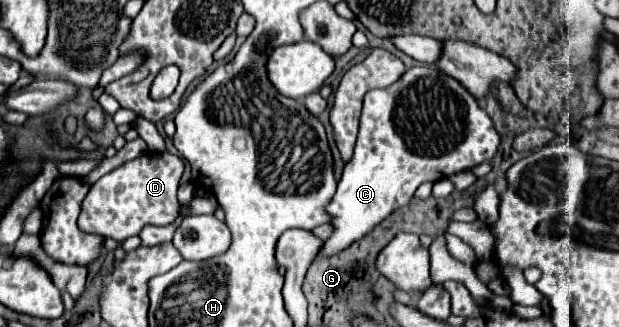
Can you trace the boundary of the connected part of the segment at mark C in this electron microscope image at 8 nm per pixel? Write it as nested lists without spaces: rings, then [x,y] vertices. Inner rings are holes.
[[[408,68],[392,86],[370,90],[364,96],[360,132],[354,154],[344,166],[338,190],[326,206],[334,216],[334,234],[320,254],[336,254],[368,234],[390,212],[410,202],[416,188],[492,160],[500,134],[476,98],[440,68]]]

